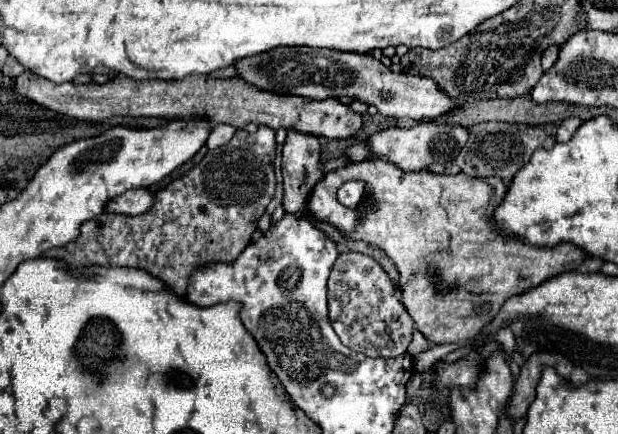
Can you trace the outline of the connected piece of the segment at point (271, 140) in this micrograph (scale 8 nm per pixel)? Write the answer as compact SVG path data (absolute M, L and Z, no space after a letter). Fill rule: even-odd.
M259 127L257 133L237 129L237 133L227 145L207 151L203 161L195 165L187 175L171 181L165 189L159 189L149 211L135 217L101 213L99 217L89 219L81 225L81 233L75 241L61 247L59 251L53 251L51 255L67 261L71 267L87 267L91 263L107 267L143 269L165 281L165 285L169 285L179 297L183 297L187 291L189 275L197 267L213 261L231 263L249 245L251 235L257 229L257 221L265 213L265 207L275 193L275 145L275 131L269 127Z

